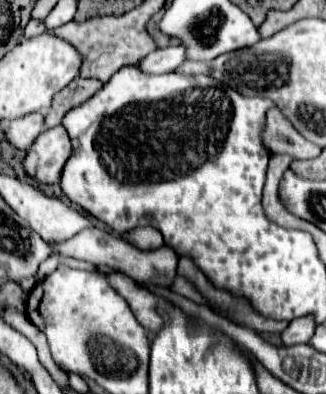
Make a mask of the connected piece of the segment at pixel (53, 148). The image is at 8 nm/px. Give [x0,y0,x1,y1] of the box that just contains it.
[24,125,70,185]

